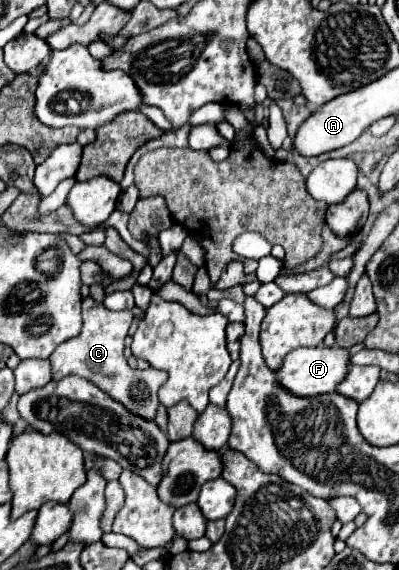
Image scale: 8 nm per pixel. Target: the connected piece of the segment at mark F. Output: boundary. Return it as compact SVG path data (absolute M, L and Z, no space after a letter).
M304 347L290 351L280 369L276 371L276 383L290 391L296 397L314 397L322 393L336 391L336 385L346 377L348 373L348 351L340 347Z

